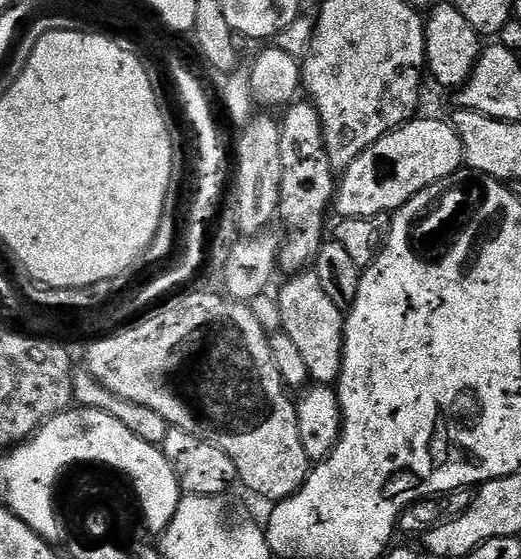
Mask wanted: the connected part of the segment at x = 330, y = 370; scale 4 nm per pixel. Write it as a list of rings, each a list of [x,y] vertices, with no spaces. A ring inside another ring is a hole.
[[[312,269],[302,271],[299,275],[287,278],[282,292],[276,298],[282,318],[281,334],[292,337],[296,349],[308,365],[311,380],[318,385],[337,384],[338,374],[342,368],[342,346],[346,332],[346,320],[343,308],[334,304],[332,297],[324,293],[320,277]]]

